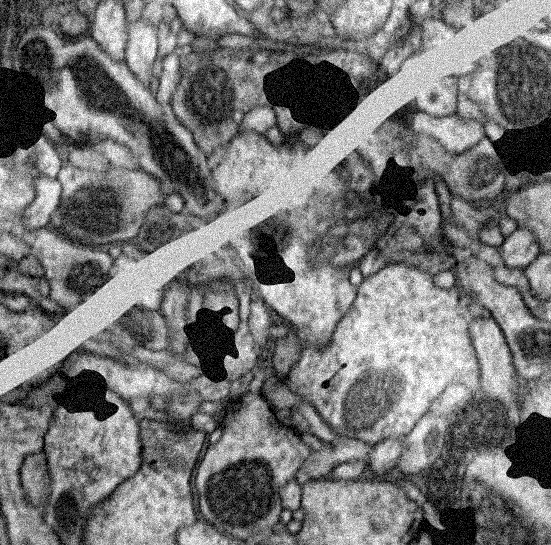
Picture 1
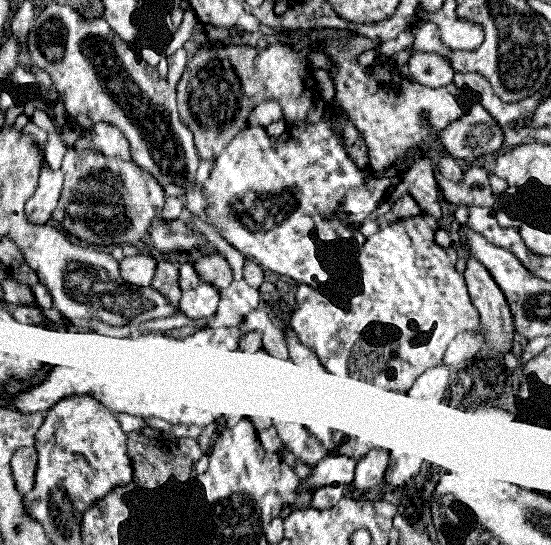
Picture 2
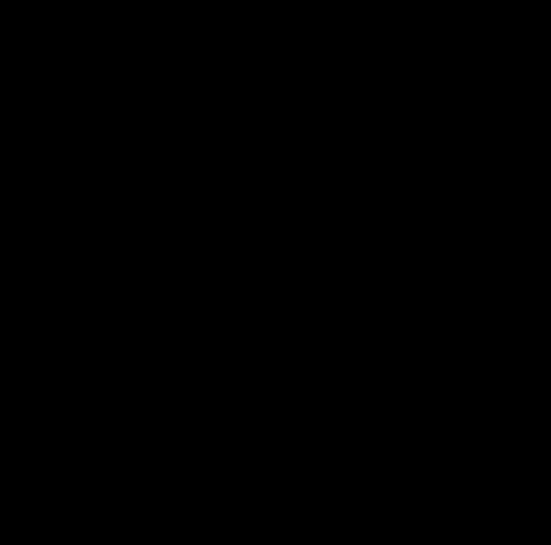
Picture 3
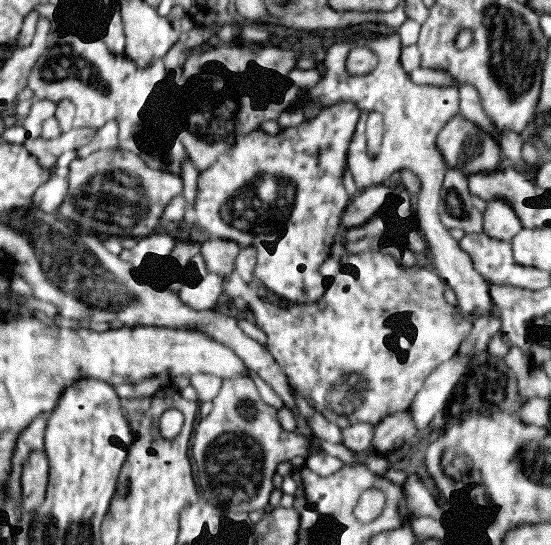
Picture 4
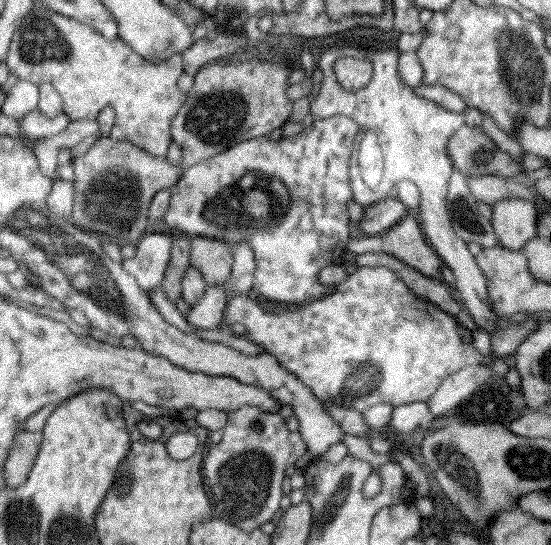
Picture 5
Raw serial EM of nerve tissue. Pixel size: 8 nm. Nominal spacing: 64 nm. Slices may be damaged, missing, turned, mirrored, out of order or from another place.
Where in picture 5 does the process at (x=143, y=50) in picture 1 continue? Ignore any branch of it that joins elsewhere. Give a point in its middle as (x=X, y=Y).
(x=152, y=29)

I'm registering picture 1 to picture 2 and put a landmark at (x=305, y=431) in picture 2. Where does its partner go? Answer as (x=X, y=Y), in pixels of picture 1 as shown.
(x=319, y=415)

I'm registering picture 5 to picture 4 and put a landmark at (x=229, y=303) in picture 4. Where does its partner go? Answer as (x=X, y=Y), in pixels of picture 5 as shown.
(x=231, y=331)

